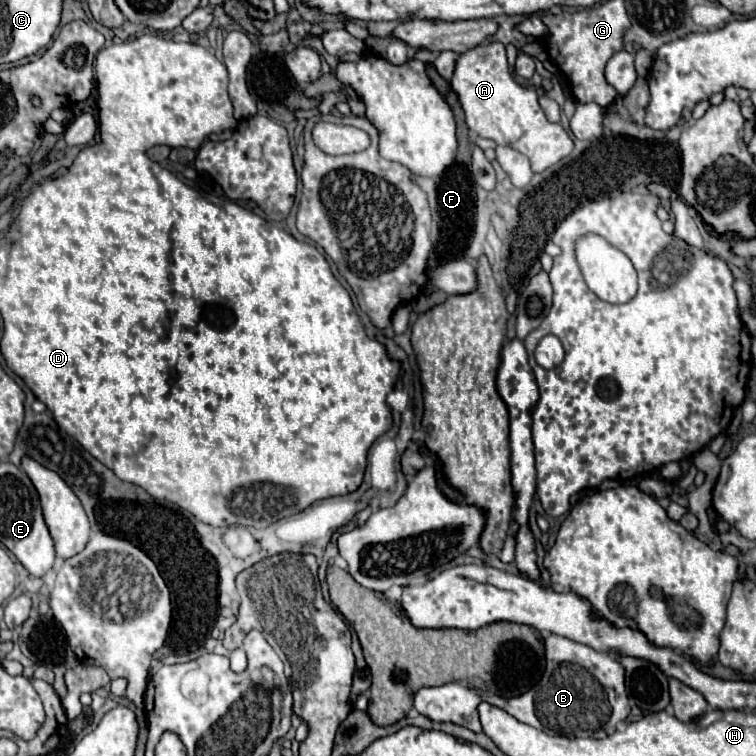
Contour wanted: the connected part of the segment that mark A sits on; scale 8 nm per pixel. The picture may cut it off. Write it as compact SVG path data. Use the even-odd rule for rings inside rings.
M485 40L477 48L463 52L455 64L451 86L459 96L469 130L483 138L495 140L501 146L513 146L525 154L533 172L547 170L553 162L573 152L573 140L559 122L545 120L545 114L537 102L537 94L531 88L521 88L507 66L505 46L501 42Z

